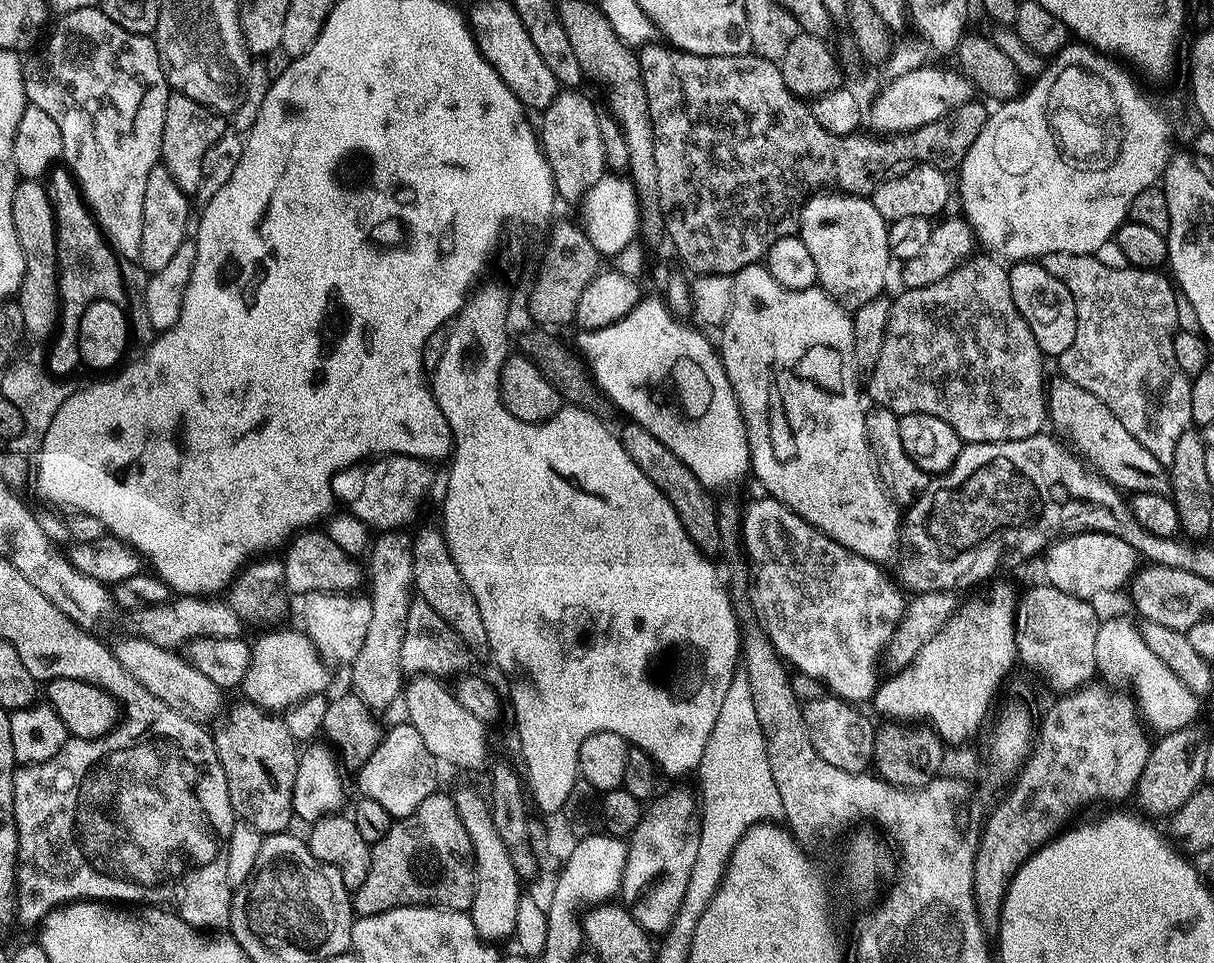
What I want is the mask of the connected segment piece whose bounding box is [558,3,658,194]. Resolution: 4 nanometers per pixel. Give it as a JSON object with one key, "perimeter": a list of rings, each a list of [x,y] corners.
{"perimeter":[[[560,4],[559,18],[562,26],[566,30],[566,35],[573,46],[576,44],[574,56],[580,56],[578,66],[584,64],[580,69],[583,72],[586,68],[588,71],[583,75],[592,82],[606,82],[610,84],[614,92],[616,105],[610,108],[611,113],[620,123],[620,128],[624,131],[626,144],[624,148],[628,153],[627,171],[632,173],[633,183],[644,193],[655,193],[658,184],[658,172],[654,166],[654,140],[652,138],[652,123],[648,113],[648,103],[646,102],[646,90],[644,81],[640,78],[640,61],[637,53],[632,51],[627,45],[621,43],[614,30],[608,24],[607,20],[599,14],[588,16],[588,12],[580,4]]]}

